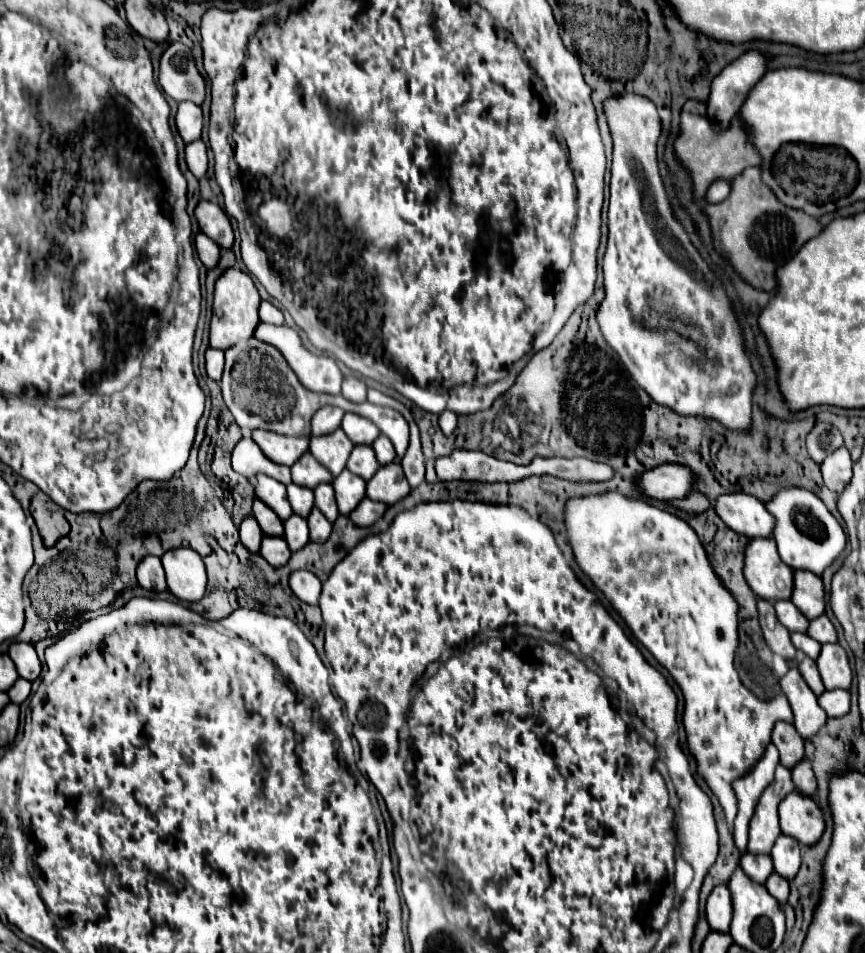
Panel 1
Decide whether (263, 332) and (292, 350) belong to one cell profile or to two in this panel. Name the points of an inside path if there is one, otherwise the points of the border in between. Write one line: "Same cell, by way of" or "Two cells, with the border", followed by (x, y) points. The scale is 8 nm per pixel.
Same cell, by way of (278, 337)

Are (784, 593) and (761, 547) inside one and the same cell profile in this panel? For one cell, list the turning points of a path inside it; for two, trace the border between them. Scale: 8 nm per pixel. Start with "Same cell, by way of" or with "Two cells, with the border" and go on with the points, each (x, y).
Same cell, by way of (774, 590)

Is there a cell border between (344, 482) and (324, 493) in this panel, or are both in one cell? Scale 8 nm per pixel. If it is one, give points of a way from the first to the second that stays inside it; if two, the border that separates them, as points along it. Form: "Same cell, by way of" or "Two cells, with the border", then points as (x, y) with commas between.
Two cells, with the border (332, 483), (339, 514)

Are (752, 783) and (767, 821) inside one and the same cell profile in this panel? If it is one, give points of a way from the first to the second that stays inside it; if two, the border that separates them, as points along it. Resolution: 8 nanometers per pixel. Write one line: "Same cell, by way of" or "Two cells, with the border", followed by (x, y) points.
Two cells, with the border (747, 851), (749, 825), (754, 815), (756, 804), (758, 804), (758, 800), (764, 793), (764, 790), (774, 781), (775, 771), (779, 765)

